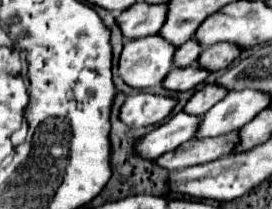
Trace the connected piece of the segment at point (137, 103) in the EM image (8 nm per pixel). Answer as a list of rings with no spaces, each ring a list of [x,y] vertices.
[[[150,93],[130,95],[120,107],[120,121],[128,127],[156,125],[170,115],[170,109],[174,105],[176,105],[174,99],[162,95],[150,95]]]

